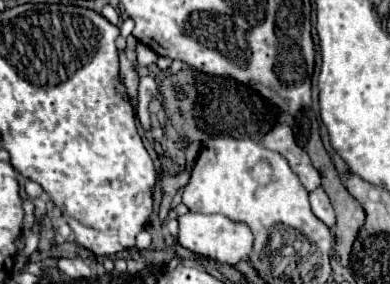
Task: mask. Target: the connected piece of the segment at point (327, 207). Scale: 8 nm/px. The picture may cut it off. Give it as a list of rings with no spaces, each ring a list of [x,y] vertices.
[[[319,186],[315,188],[315,192],[309,192],[309,202],[311,202],[311,210],[313,214],[323,220],[329,228],[335,226],[335,212],[333,212],[333,206],[329,202],[329,196],[325,194],[325,190]]]

